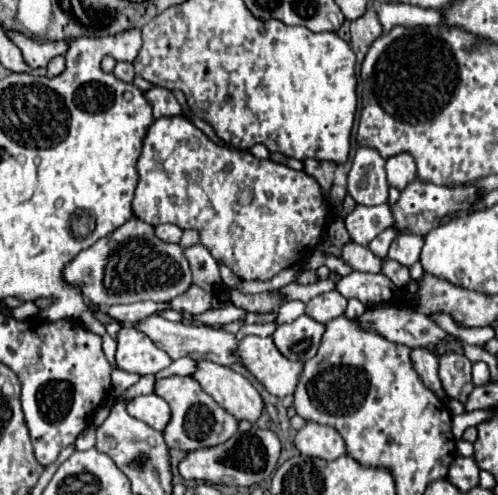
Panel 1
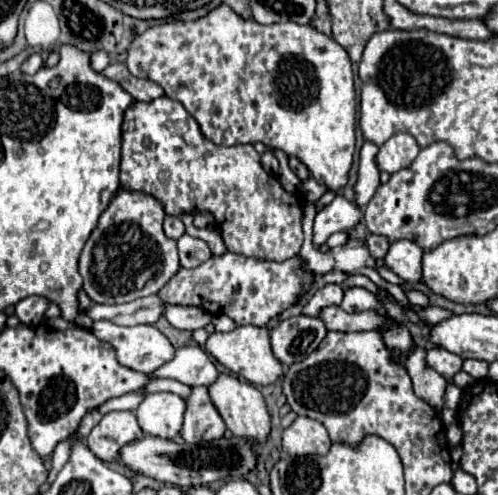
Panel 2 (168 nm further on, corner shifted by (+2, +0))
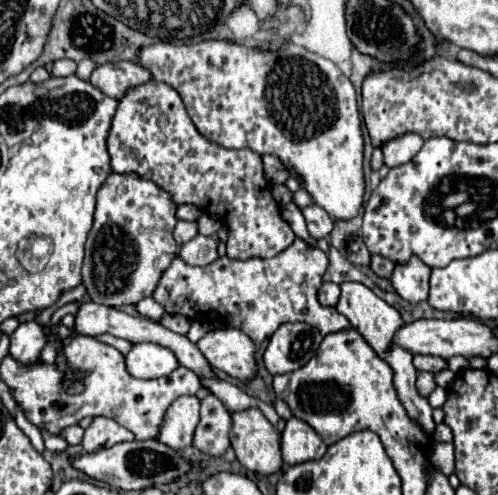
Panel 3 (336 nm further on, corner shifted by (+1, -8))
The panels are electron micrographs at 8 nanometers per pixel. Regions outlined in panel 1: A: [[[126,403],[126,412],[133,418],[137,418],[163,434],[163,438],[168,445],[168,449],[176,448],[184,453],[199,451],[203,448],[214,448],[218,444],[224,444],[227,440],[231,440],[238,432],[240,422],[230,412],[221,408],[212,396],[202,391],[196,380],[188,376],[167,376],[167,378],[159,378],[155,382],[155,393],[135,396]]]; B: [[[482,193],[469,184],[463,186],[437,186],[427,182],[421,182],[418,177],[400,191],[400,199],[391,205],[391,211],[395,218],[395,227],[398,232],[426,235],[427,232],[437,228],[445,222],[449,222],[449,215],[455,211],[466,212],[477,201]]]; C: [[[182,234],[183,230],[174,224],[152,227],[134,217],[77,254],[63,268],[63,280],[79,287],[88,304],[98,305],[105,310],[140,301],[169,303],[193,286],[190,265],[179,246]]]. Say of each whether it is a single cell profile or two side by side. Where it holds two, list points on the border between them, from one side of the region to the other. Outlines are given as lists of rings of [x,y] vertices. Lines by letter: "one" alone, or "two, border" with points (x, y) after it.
A: two, border (155, 392), (167, 403), (170, 410), (169, 419), (161, 431)
B: one
C: two, border (154, 227), (153, 233), (159, 239), (178, 243)

